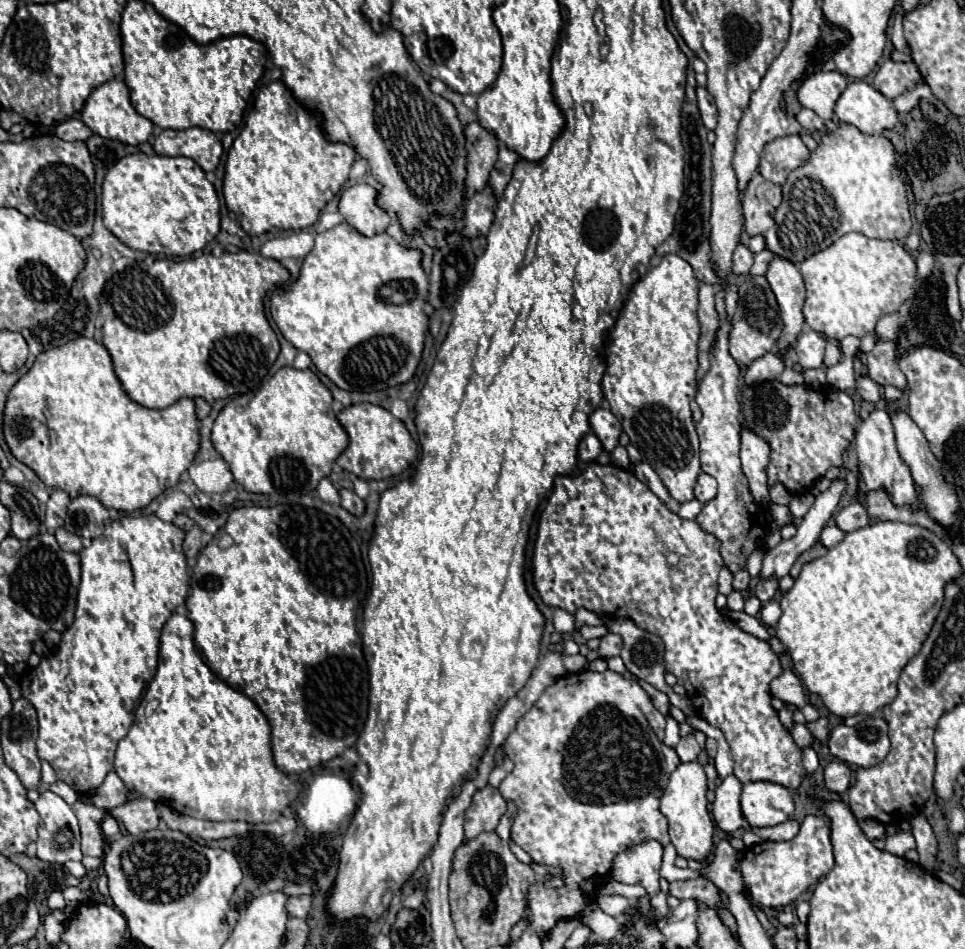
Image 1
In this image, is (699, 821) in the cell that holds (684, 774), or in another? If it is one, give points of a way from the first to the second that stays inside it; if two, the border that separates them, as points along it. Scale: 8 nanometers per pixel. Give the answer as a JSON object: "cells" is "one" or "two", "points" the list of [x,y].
{"cells":"one","points":[[687,784],[697,821]]}

